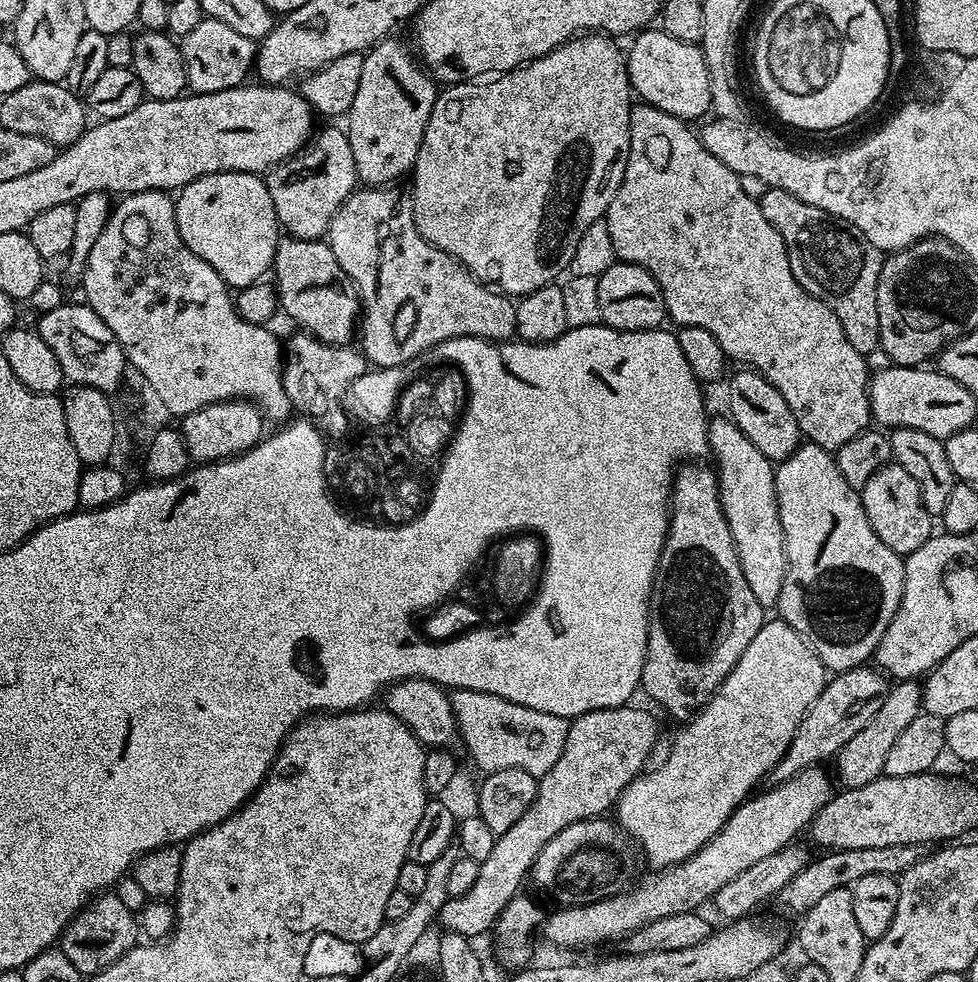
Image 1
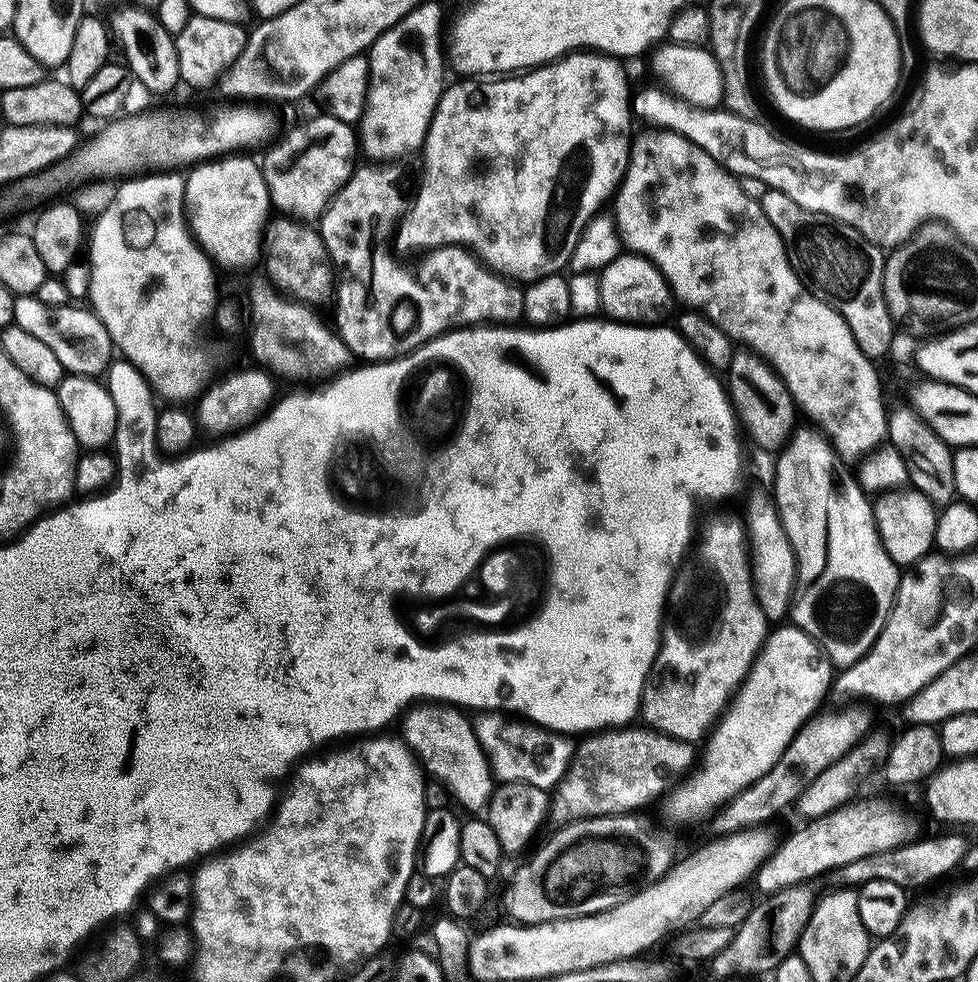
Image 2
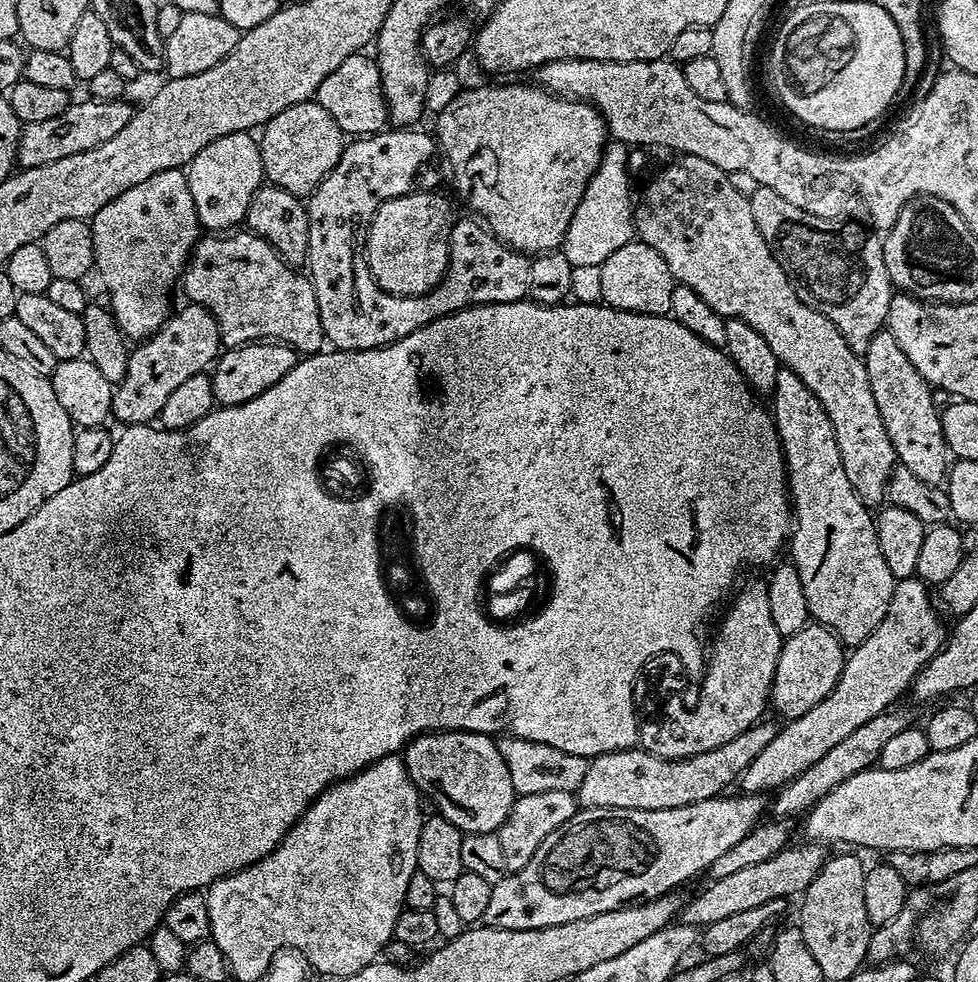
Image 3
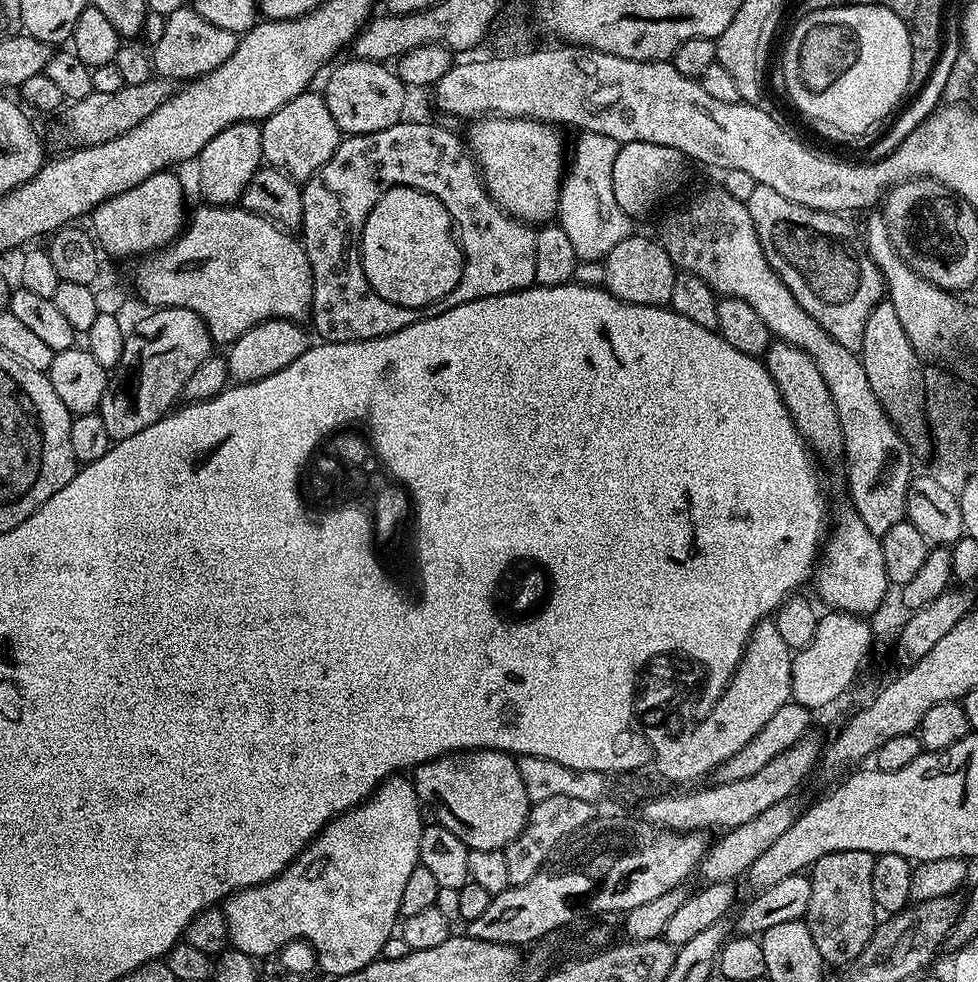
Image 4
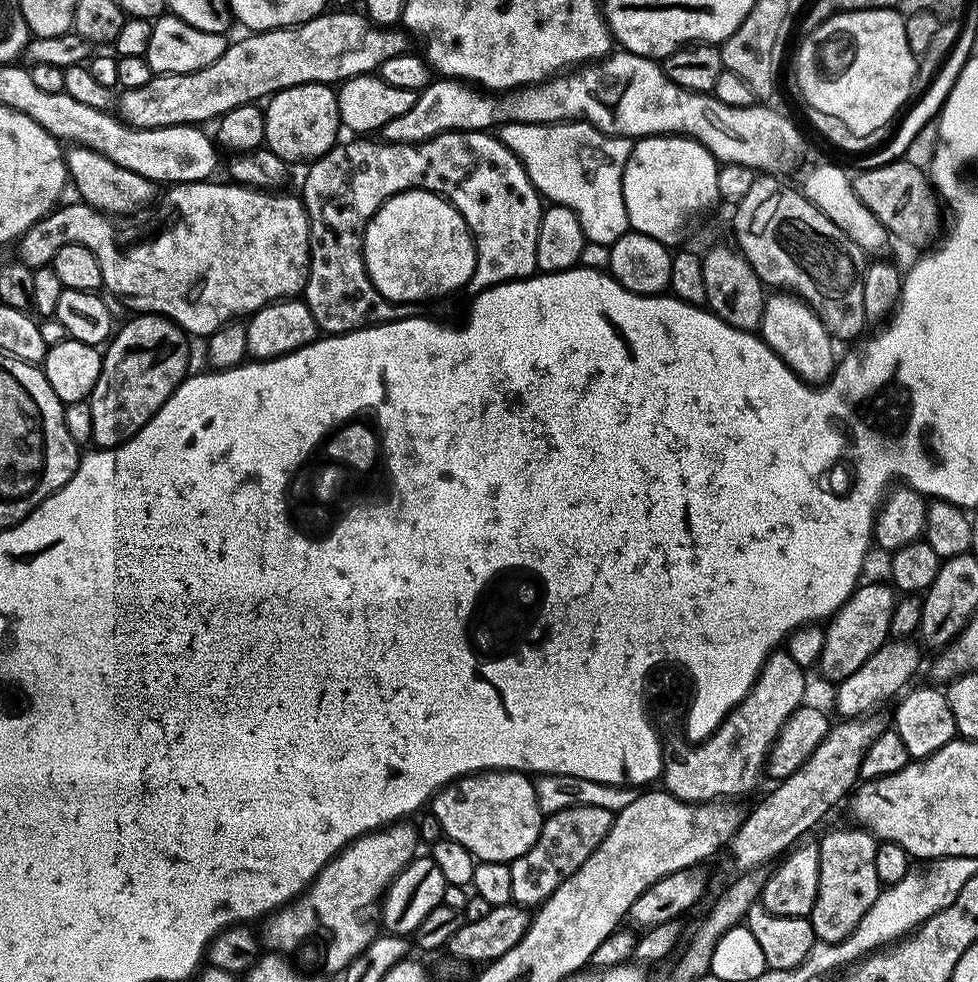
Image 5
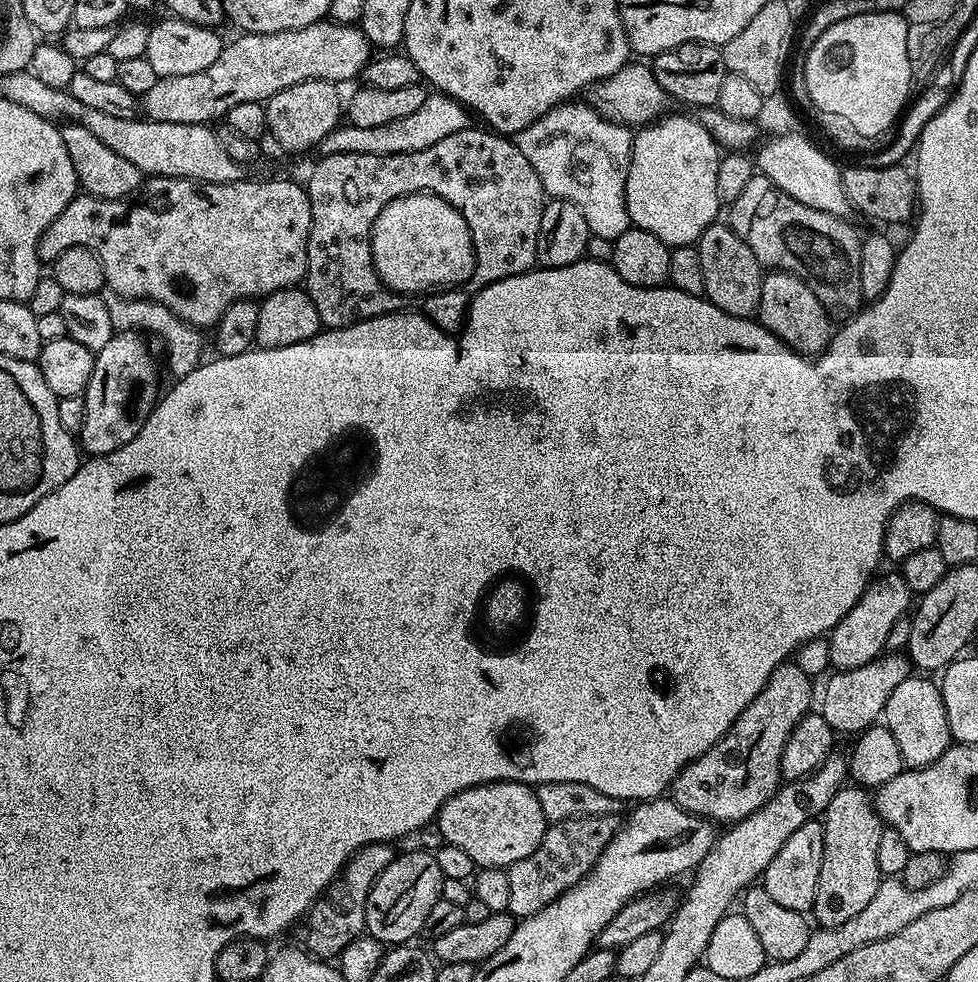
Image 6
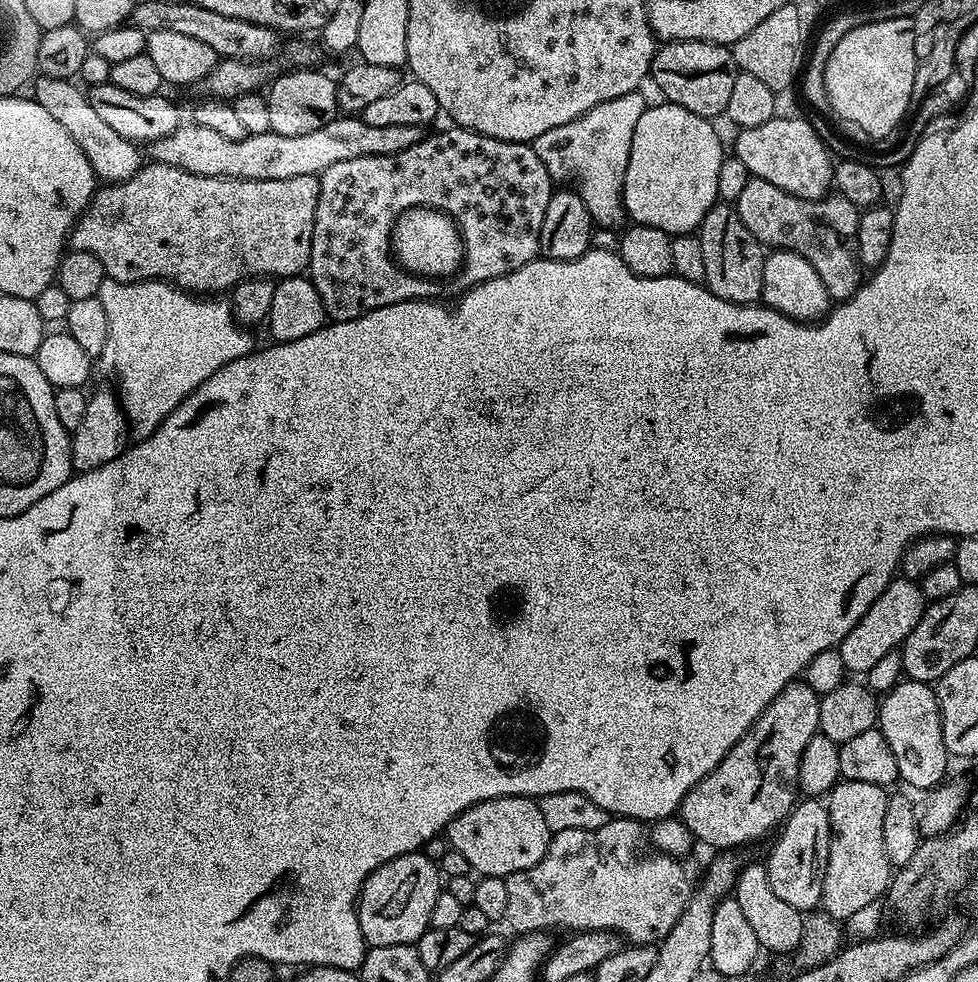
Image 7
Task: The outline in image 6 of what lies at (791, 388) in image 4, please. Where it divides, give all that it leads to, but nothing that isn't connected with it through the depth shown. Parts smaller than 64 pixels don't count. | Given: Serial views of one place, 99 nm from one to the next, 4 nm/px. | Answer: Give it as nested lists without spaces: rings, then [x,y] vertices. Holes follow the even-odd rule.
[[[769,271],[762,282],[758,323],[770,330],[781,342],[802,356],[815,358],[828,347],[834,335],[834,321],[822,302],[802,278],[789,272]]]

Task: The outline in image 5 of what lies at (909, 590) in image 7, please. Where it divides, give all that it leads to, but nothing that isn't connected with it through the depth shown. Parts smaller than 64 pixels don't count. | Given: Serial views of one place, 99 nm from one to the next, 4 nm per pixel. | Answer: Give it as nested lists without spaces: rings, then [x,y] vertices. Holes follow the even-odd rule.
[[[861,583],[852,597],[831,617],[829,624],[832,625],[827,625],[818,661],[818,669],[826,679],[839,682],[854,674],[854,670],[858,670],[858,666],[862,666],[862,662],[866,662],[866,658],[870,658],[870,654],[877,652],[889,639],[888,627],[892,621],[894,599],[893,589],[885,584]]]

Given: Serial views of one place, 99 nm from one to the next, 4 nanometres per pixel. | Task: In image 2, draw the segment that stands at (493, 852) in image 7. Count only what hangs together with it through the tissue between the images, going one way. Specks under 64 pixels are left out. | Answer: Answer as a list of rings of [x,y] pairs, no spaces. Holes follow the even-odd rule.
[[[428,702],[423,706],[412,706],[403,713],[404,733],[402,739],[412,751],[413,756],[420,762],[421,769],[431,779],[440,781],[448,789],[451,799],[456,800],[464,808],[469,808],[469,813],[476,814],[479,810],[487,809],[488,799],[492,796],[494,787],[494,775],[492,767],[488,765],[488,755],[482,750],[482,746],[476,737],[473,721],[467,720],[465,713],[456,706],[441,706],[436,702]]]

